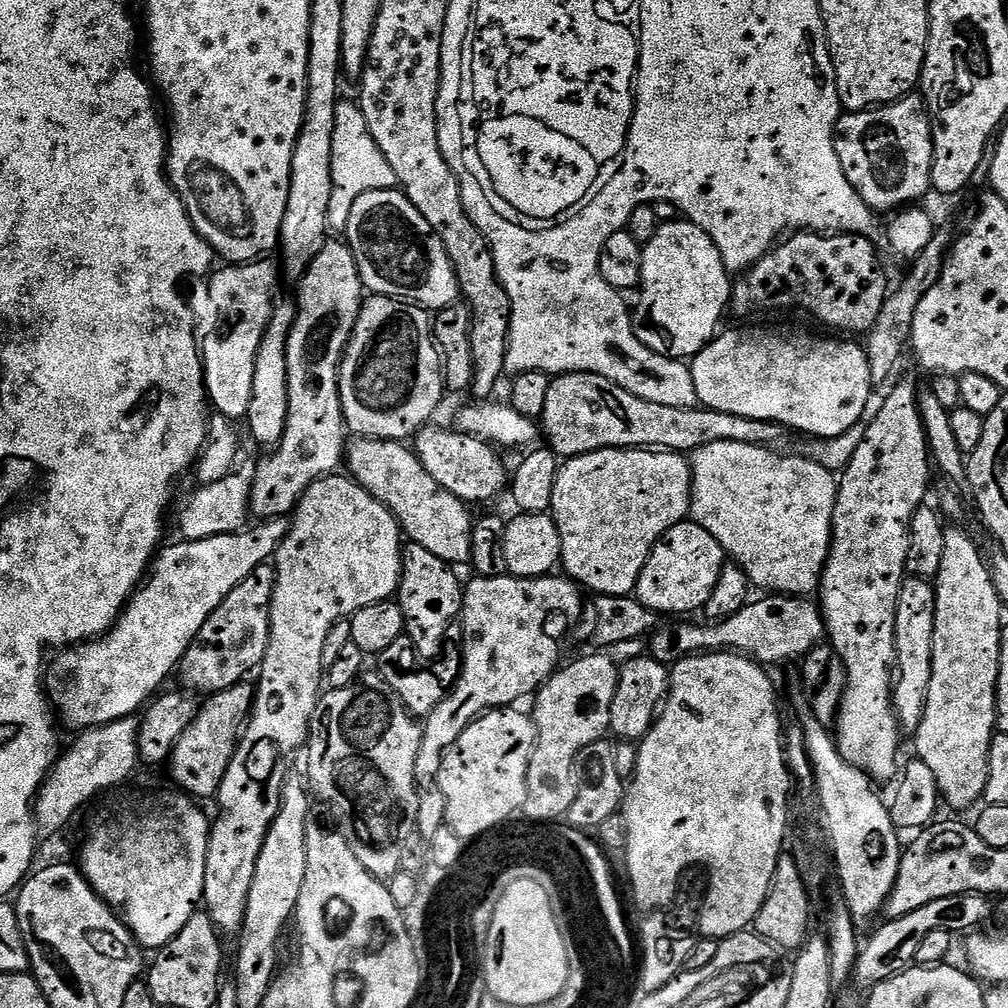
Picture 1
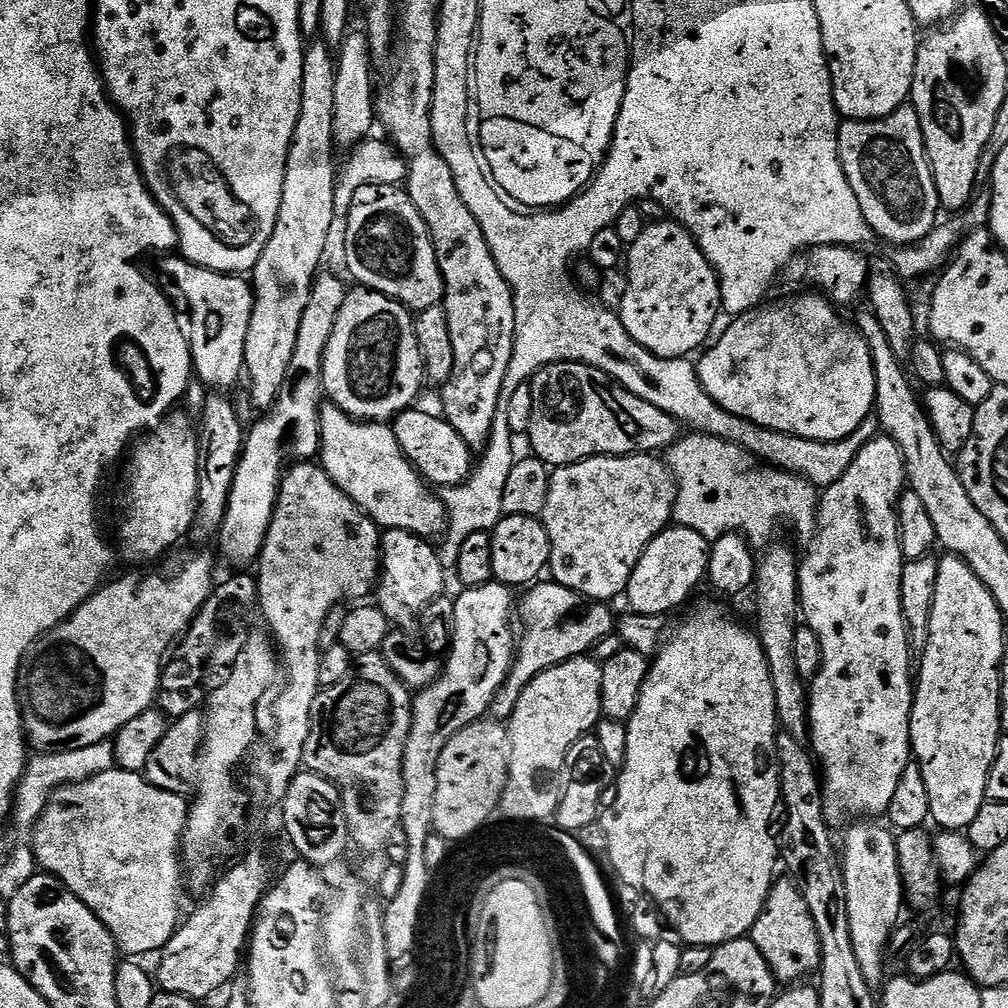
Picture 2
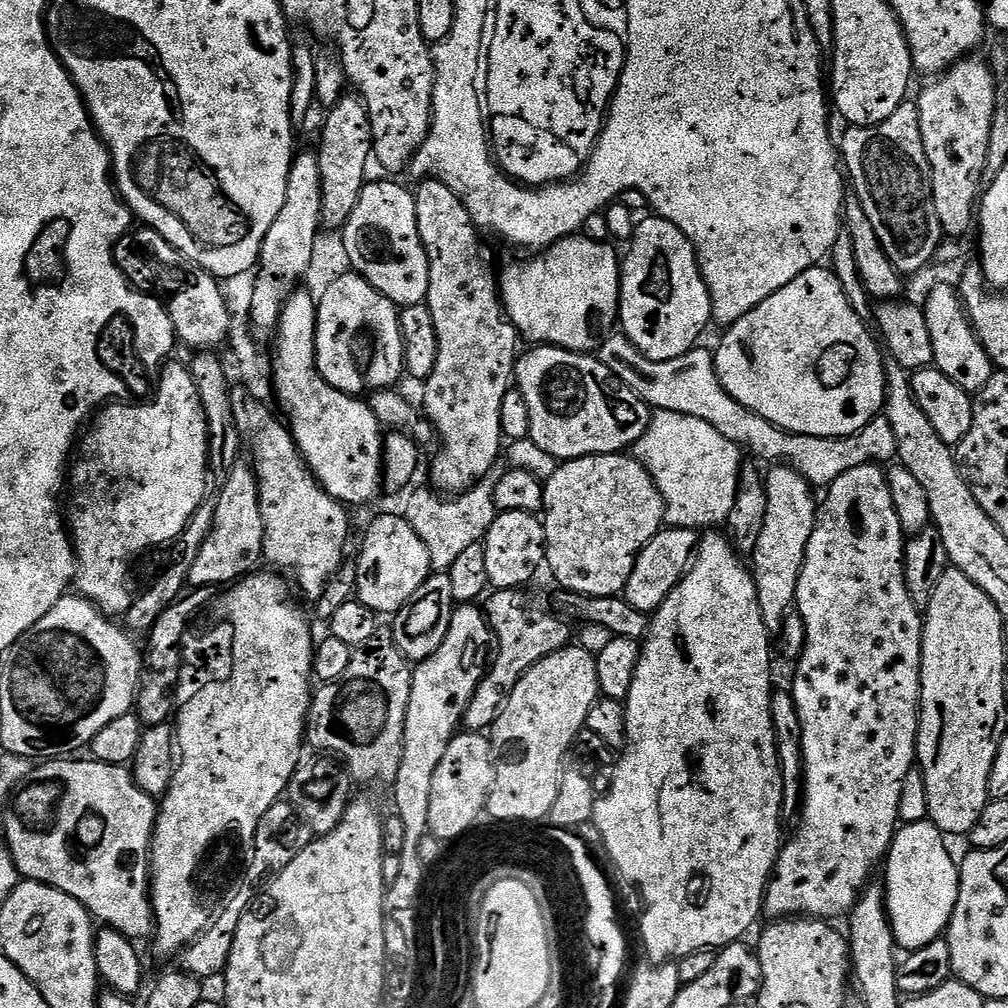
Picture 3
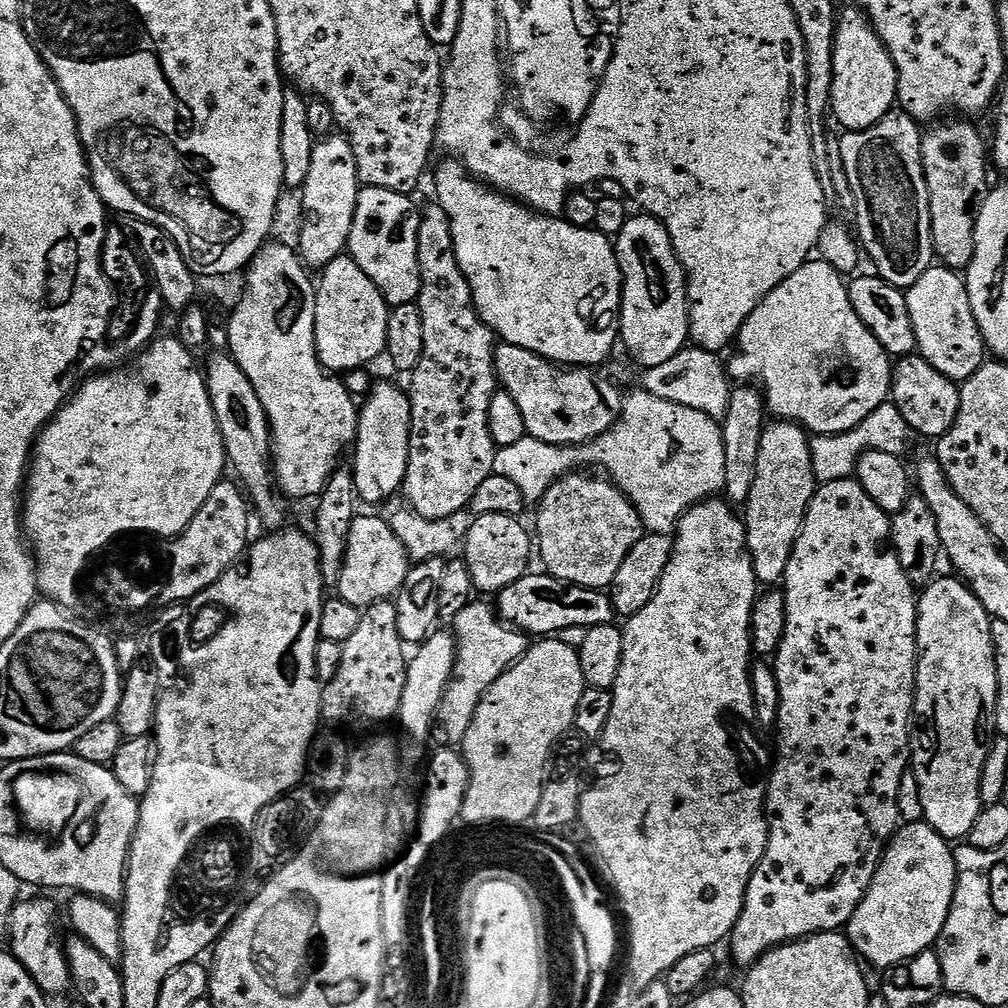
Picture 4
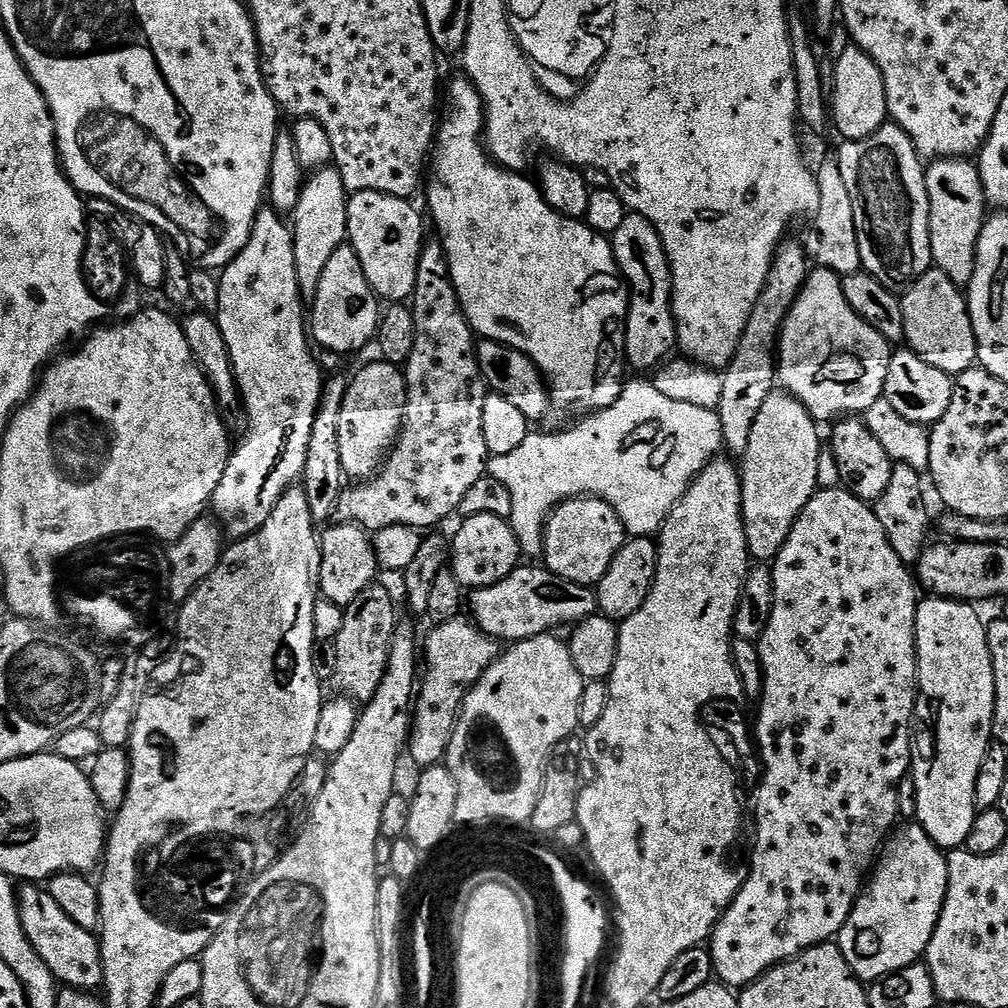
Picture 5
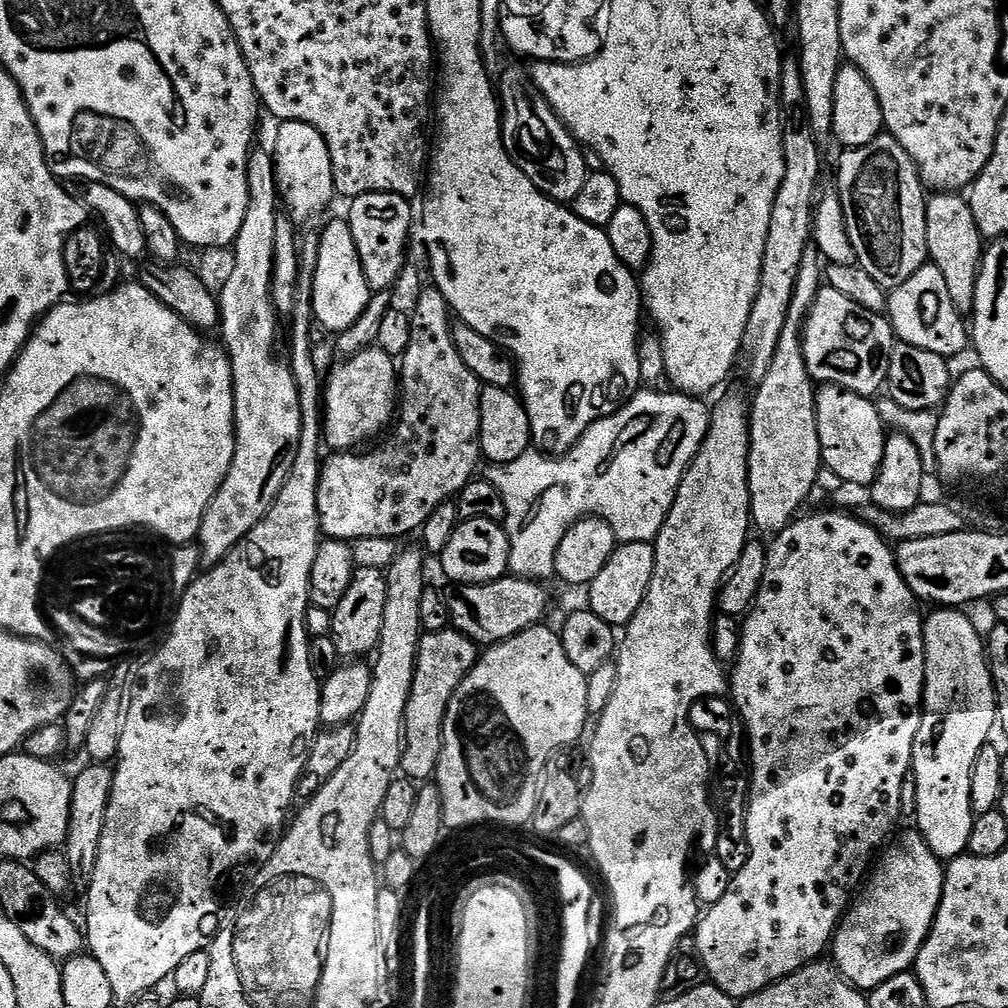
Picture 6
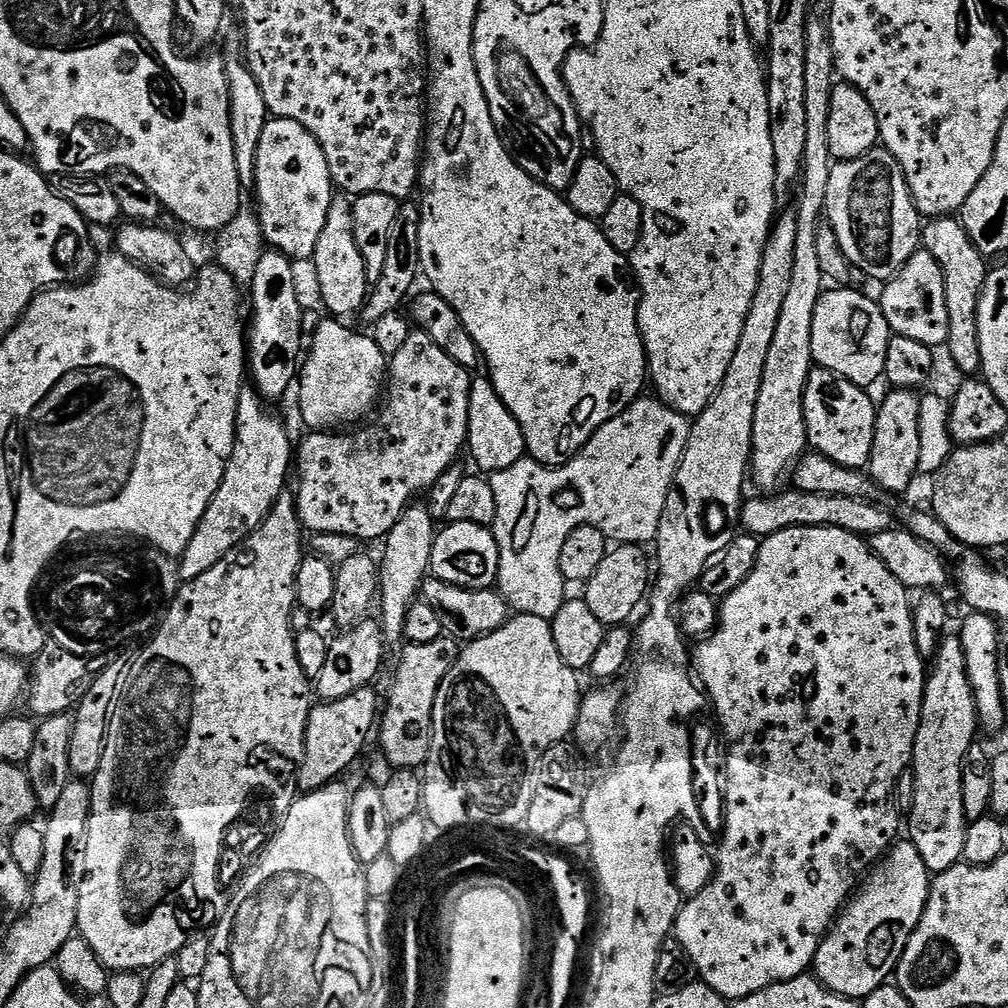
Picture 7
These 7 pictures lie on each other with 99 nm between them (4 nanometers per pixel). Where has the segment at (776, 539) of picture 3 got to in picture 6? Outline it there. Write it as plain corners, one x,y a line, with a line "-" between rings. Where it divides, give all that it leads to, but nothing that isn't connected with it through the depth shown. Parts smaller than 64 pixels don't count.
809,246
798,270
798,282
794,286
794,298
790,298
790,314
786,314
786,326
782,326
782,338
778,338
778,350
774,350
774,362
766,370
766,378
755,385
756,397
750,400
748,429
750,430
750,454
748,455
748,489
752,507
751,523
760,532
775,534
787,528
797,519
800,507
808,500
812,487
817,487
822,476
820,439
816,421
817,385
806,366
804,357
804,323
818,298
826,272
822,267
822,257
815,247

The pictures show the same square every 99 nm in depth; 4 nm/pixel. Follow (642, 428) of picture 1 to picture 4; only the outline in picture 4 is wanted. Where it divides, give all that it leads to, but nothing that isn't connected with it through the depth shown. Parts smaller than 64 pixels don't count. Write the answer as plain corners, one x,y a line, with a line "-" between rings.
503,342
496,344
496,353
494,354
494,370
496,371
496,378
499,387
503,391
510,394
510,398
514,398
514,402
518,406
518,410
522,410
522,422
526,422
526,430
529,436
538,438
542,442
550,442
558,446
566,446
571,448
573,444
591,444
592,441
598,439
602,434
606,434
615,425
616,421
620,419
620,411
624,405
624,396
619,392
610,381
604,376
599,376
599,371
590,368
577,368
575,366
561,366
553,364
552,361
542,358
538,354
534,354
530,350
522,350
522,346
514,346
513,344
505,344

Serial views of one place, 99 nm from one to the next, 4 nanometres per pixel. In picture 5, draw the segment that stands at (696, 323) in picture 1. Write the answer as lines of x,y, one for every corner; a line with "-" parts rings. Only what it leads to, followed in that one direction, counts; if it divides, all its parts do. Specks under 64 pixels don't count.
628,215
610,239
616,265
630,289
624,355
631,367
633,364
636,368
655,369
663,365
677,347
676,320
672,316
672,266
658,230
646,218

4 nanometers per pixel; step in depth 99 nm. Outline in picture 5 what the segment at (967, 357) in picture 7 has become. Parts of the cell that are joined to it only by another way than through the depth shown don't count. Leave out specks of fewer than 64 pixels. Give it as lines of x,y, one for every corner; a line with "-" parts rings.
936,158
927,165
924,181
930,202
930,250
933,265
940,268
942,274
950,278
950,282
967,286
974,278
978,238
986,219
986,201
979,167
968,158

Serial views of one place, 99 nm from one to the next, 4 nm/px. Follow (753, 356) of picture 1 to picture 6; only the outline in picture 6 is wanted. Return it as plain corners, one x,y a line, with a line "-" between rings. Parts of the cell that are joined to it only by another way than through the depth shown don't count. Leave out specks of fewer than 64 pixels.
827,286
821,287
804,323
804,357
813,381
820,386
836,384
859,396
875,397
875,392
885,387
893,343
894,333
887,315
867,312
862,306
846,298
846,294
838,294
838,290

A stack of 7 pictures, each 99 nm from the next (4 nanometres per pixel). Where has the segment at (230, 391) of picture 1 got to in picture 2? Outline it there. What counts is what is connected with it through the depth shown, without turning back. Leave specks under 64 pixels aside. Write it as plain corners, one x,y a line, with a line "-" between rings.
176,254
165,260
168,260
164,264
165,274
176,279
184,295
186,314
182,326
191,348
193,371
210,388
226,392
239,376
241,379
245,369
246,330
254,303
252,285
243,275
200,268

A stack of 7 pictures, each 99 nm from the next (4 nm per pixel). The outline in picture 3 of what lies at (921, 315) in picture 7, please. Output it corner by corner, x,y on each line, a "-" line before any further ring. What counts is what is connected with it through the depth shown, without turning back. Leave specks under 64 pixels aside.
940,284
929,294
928,301
923,301
922,307
926,330
929,331
933,346
934,367
942,374
946,374
950,382
958,382
958,386
962,386
970,394
981,392
990,382
994,365
981,346
980,337
972,328
959,291
953,285
951,288
948,284

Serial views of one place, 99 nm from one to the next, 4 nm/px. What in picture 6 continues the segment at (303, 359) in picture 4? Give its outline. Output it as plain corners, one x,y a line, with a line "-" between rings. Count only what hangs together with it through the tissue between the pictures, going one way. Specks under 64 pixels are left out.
254,150
246,166
246,182
248,183
248,205
246,218
242,218
242,230
238,230
238,238
234,245
234,270
230,278
220,285
218,299
220,302
220,327
224,332
223,347
232,364
232,393
234,394
234,410
236,411
236,449
230,470
218,490
218,494
210,502
206,514
202,518
198,547
201,565
219,564
227,558
228,553
240,541
258,526
258,522
270,510
274,498
282,490
286,478
290,474
290,466
294,466
294,454
298,454
298,438
302,434
302,414
300,413
298,386
294,382
294,374
289,365
276,357
276,320
278,313
272,301
271,278
274,270
274,238
275,220
281,207
280,192
276,189
276,164
272,161
271,151

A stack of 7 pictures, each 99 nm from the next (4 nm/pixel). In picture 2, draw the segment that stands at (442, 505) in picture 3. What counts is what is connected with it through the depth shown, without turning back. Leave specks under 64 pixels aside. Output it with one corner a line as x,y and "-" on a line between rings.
508,444
504,448
504,456
488,455
479,457
472,475
464,483
439,489
440,501
448,512
448,531
443,541
445,544
439,545
438,548
440,561
444,563
445,569
455,569
458,562
458,550
462,550
462,542
466,542
470,534
491,532
505,517
502,510
502,493
506,490
506,478
510,478
510,470
514,470
518,453
514,445

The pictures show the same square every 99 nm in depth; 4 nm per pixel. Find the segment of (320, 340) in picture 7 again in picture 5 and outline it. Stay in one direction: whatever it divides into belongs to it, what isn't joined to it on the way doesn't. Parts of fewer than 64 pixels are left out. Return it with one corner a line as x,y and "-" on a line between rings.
368,364
353,375
341,404
338,420
338,442
344,475
356,482
372,479
382,468
396,446
410,408
410,393
404,373
395,364

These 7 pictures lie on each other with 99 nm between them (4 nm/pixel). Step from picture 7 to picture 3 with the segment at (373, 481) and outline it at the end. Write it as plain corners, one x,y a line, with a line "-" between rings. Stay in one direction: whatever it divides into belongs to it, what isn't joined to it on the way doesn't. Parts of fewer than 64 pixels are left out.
429,178
419,187
414,192
418,234
430,262
430,290
426,303
434,318
434,334
438,336
438,358
434,358
434,370
430,370
430,378
422,384
422,412
432,424
435,435
444,439
444,449
432,460
430,484
441,494
459,494
469,492
479,480
493,471
492,467
499,456
501,459
502,398
506,398
514,380
518,333
508,321
508,315
504,313
500,303
497,277
488,273
488,268
480,257
481,233
464,203
441,180

